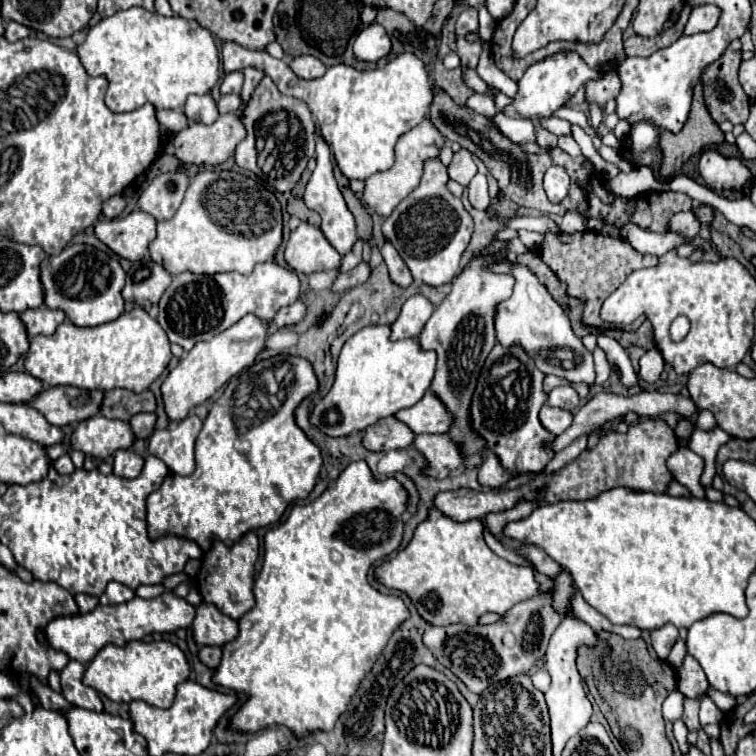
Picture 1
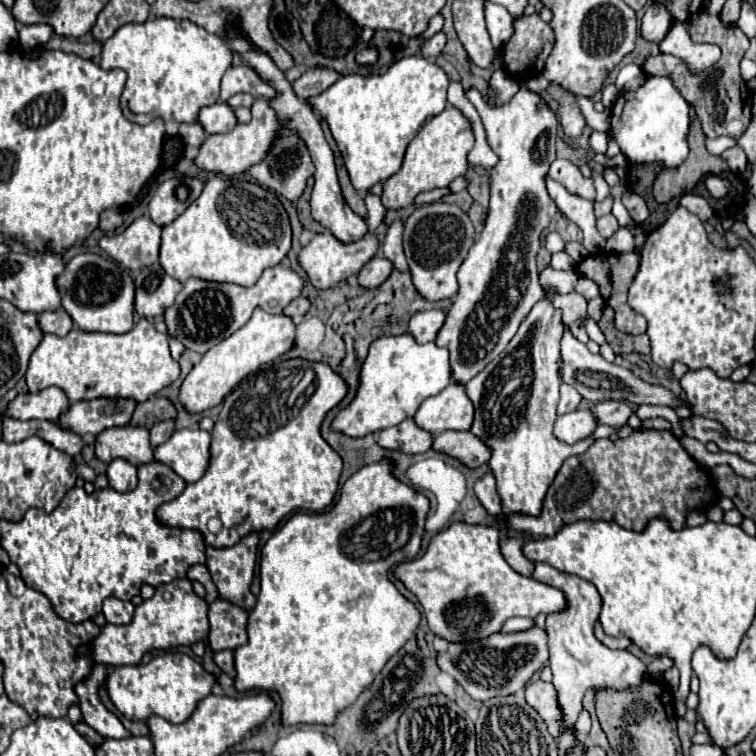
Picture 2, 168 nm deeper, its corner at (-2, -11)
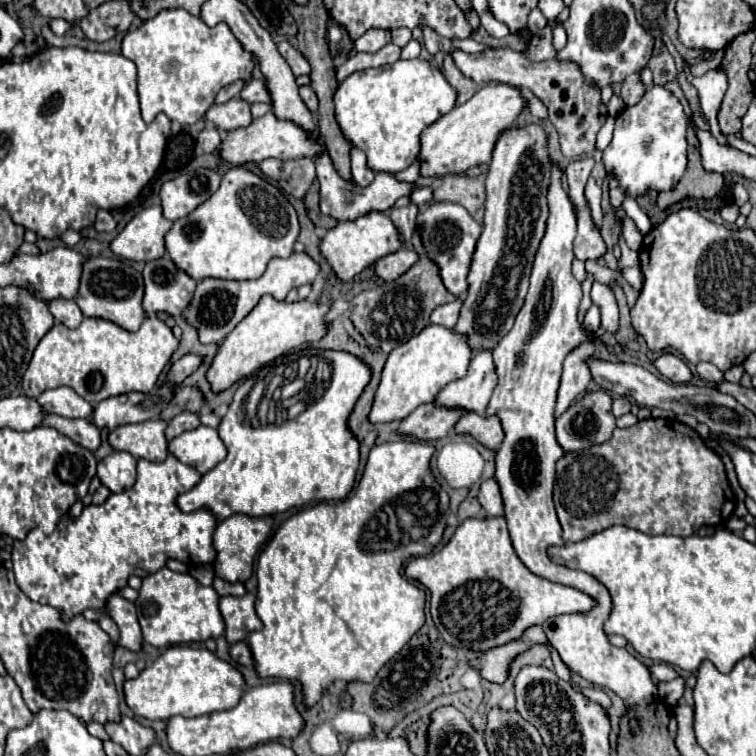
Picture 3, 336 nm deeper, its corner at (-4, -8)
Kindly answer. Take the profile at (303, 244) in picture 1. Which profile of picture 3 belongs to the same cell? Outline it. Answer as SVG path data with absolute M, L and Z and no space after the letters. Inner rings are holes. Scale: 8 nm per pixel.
M369 212L367 216L361 216L355 222L339 222L335 228L331 228L319 244L319 250L327 264L333 268L339 280L353 280L361 270L371 266L375 260L399 250L403 244L397 238L395 226L391 218L383 212Z

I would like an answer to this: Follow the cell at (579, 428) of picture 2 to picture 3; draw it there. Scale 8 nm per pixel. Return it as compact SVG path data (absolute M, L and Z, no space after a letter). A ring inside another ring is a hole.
M603 390L585 394L555 420L555 430L557 442L565 452L583 450L609 440L615 430L611 396Z

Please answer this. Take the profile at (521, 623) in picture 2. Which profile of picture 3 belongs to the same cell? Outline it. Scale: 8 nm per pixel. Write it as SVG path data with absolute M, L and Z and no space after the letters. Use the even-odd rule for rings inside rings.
M537 624L537 626L529 626L525 632L523 632L523 638L527 642L533 642L533 644L541 644L541 642L547 642L545 634L543 634L543 628Z

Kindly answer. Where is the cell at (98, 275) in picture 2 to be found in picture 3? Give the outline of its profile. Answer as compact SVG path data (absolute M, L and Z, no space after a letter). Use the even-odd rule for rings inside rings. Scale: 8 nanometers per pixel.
M103 256L87 258L83 262L79 292L73 300L81 308L83 316L93 316L93 318L103 318L103 320L115 322L117 326L121 326L129 332L135 332L145 318L145 310L141 306L143 278L129 264L115 260L115 258L103 258Z

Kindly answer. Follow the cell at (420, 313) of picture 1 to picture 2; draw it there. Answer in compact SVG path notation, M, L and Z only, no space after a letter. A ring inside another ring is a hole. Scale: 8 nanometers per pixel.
M433 309L433 311L419 311L411 317L409 333L415 337L417 343L429 343L437 339L439 329L445 323L445 311Z

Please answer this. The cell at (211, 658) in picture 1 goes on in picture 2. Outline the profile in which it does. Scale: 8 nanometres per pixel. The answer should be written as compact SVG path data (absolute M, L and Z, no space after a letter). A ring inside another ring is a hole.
M219 651L219 653L215 653L215 663L217 663L227 675L235 675L233 651Z

